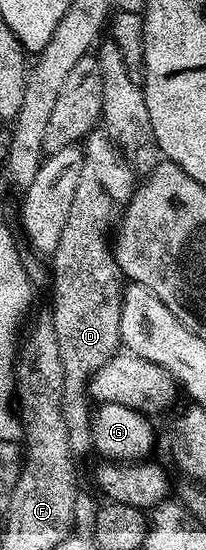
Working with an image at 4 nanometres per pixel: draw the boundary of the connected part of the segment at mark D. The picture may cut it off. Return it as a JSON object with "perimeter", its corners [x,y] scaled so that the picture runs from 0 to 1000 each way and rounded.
{"perimeter":[[[510,235],[442,236],[388,267],[403,304],[388,305],[388,320],[364,335],[364,355],[350,358],[325,405],[311,407],[286,444],[252,464],[252,584],[291,625],[291,662],[311,669],[301,755],[340,787],[340,824],[359,829],[442,824],[447,818],[447,731],[427,722],[437,685],[583,636],[583,560],[602,500],[563,480],[524,427],[558,405],[587,398],[592,384],[607,382],[660,340],[660,324],[650,327],[617,282],[578,273]]]}

